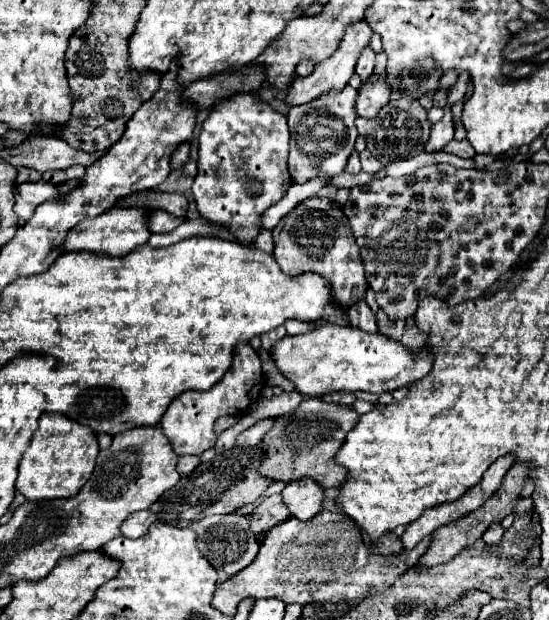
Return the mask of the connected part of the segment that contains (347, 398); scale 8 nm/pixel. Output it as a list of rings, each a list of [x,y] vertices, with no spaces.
[[[332,393],[332,395],[324,395],[322,399],[328,403],[340,403],[340,405],[352,405],[356,401],[352,393]]]

